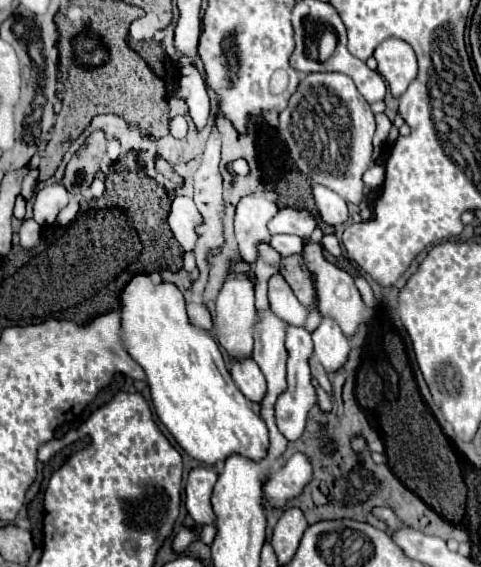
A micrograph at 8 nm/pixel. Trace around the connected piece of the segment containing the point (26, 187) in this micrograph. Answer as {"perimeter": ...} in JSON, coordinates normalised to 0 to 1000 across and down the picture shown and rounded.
{"perimeter":[[[69,300],[69,307],[52,307],[52,314],[44,321],[44,342],[52,346],[52,353],[69,342],[69,332],[77,325],[77,314],[81,314],[81,300]]]}

